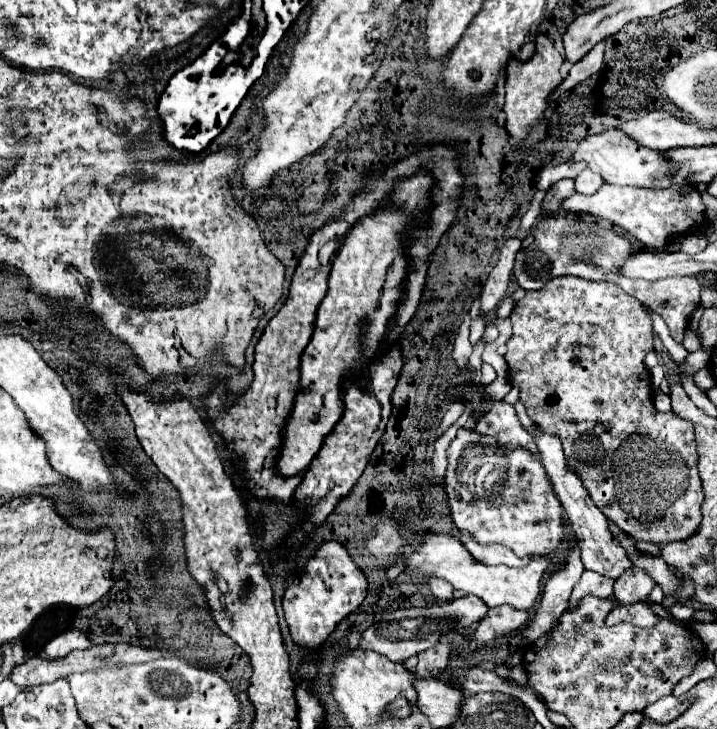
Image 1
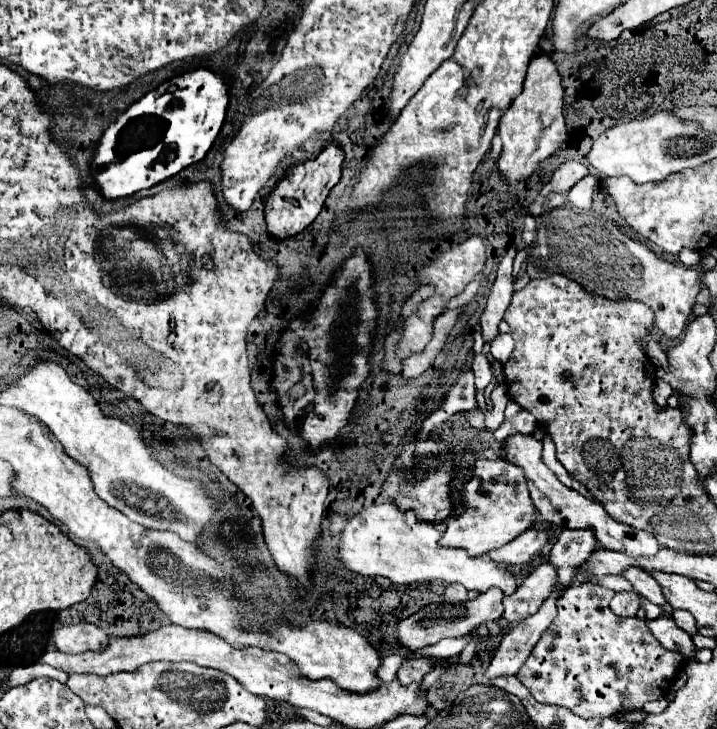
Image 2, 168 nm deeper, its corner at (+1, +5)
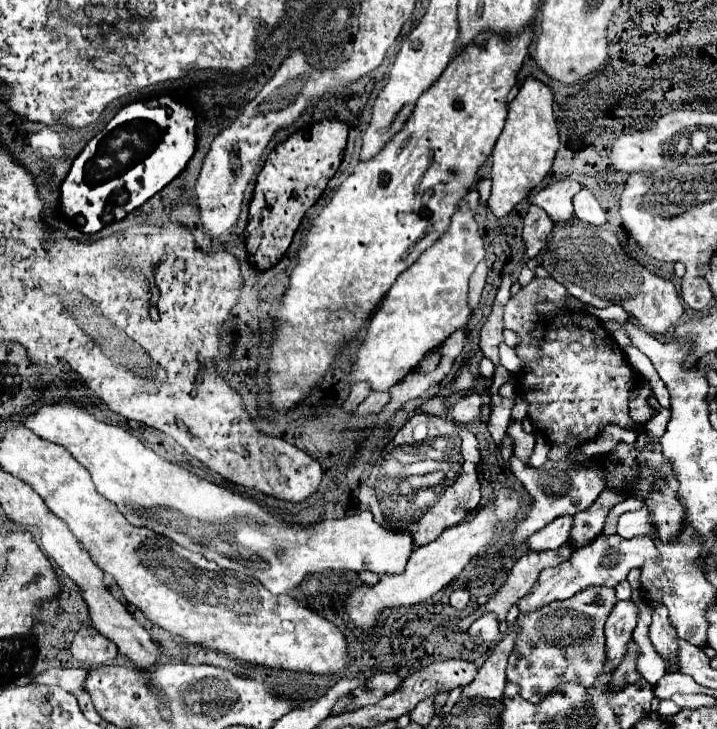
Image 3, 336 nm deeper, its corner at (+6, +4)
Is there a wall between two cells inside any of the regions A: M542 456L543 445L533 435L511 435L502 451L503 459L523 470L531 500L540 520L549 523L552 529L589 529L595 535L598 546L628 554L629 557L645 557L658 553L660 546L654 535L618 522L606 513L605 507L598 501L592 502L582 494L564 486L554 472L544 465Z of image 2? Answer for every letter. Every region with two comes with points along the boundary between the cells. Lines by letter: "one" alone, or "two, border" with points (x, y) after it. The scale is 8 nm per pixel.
A: one

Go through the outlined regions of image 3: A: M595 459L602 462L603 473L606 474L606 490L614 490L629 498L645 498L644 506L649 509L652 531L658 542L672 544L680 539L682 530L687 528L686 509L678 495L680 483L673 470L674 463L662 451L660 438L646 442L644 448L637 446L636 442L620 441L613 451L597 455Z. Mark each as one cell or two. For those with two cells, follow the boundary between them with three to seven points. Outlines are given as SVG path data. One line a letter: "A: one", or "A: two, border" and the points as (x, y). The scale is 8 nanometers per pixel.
A: one

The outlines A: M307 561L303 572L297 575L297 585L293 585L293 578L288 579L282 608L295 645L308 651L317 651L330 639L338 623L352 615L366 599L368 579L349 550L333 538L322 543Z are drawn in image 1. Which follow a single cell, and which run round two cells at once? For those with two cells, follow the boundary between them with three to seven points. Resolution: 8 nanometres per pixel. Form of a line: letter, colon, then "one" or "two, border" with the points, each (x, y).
A: one

